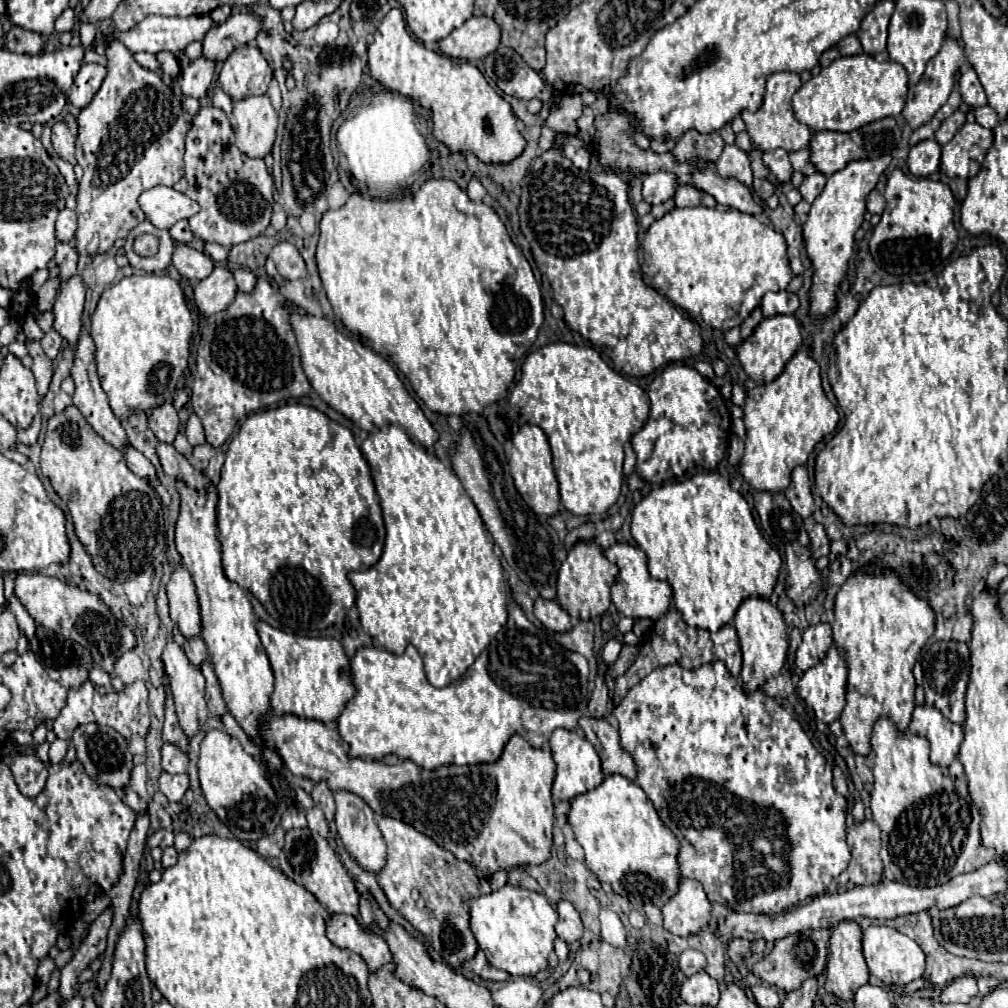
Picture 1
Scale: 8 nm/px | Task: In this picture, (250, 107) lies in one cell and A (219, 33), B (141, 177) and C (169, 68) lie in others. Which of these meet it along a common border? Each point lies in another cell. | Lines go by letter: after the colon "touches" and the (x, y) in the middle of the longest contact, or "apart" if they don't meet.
A: apart
B: apart
C: apart

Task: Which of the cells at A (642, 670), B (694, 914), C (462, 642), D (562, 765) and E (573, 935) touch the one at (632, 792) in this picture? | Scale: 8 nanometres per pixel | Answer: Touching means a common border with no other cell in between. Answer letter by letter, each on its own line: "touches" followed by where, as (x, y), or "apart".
A: apart
B: touches (674, 894)
C: apart
D: touches (588, 790)
E: apart

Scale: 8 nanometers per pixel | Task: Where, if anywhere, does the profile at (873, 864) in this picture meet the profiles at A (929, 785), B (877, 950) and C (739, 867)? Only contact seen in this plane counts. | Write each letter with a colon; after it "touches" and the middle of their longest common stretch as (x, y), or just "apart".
A: touches (880, 843)
B: apart
C: touches (850, 857)

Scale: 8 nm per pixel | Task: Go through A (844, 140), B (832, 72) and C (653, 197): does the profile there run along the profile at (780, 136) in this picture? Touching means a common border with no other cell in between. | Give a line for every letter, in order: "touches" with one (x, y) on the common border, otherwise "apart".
A: touches (810, 140)
B: touches (794, 112)
C: apart

